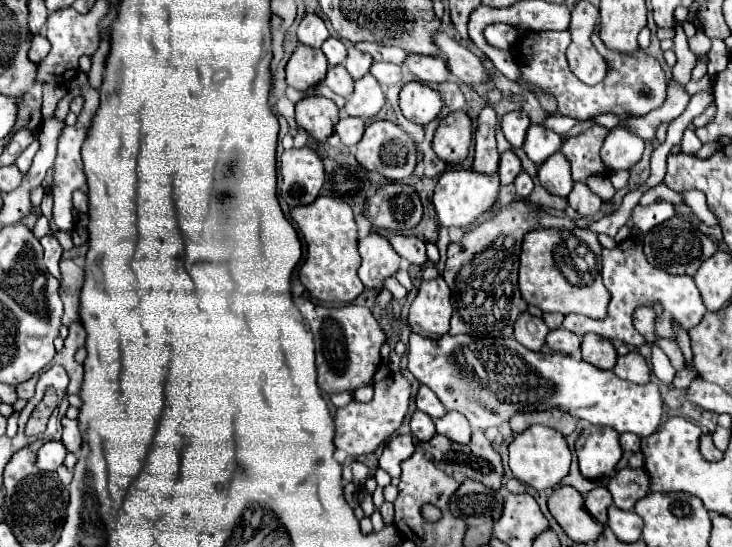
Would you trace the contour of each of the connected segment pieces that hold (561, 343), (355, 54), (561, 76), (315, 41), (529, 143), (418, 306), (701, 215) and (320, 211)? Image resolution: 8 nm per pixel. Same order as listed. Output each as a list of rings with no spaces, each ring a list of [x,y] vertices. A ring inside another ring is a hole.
[[[566,329],[550,331],[548,337],[546,337],[546,345],[552,351],[566,353],[566,355],[572,355],[572,357],[580,359],[580,337],[570,333],[570,331],[566,331]]]
[[[350,47],[350,49],[348,49],[348,57],[346,57],[346,61],[344,61],[344,67],[348,69],[348,73],[350,73],[354,79],[364,77],[364,75],[368,73],[370,65],[372,65],[372,57],[370,57],[368,53],[358,51],[356,47]]]
[[[540,31],[540,33],[526,33],[518,39],[516,51],[518,51],[518,65],[520,65],[520,81],[518,85],[528,91],[542,91],[556,99],[558,113],[576,117],[576,119],[588,119],[598,113],[630,113],[630,115],[646,115],[652,109],[660,107],[666,99],[666,77],[660,67],[660,63],[646,55],[642,49],[634,51],[634,61],[624,61],[622,53],[610,51],[604,47],[598,35],[592,35],[592,41],[596,45],[596,51],[606,59],[608,73],[602,83],[588,87],[584,85],[568,67],[566,61],[566,47],[568,47],[568,31]]]
[[[306,13],[304,19],[298,25],[300,43],[304,43],[308,47],[320,47],[328,37],[330,35],[328,35],[328,29],[326,29],[324,21],[314,13]]]
[[[530,125],[524,141],[524,153],[530,161],[540,165],[550,155],[554,155],[562,145],[562,137],[544,125]]]
[[[442,277],[422,281],[416,299],[410,305],[408,325],[414,333],[436,339],[448,333],[452,317],[450,289]]]
[[[699,190],[681,193],[686,205],[706,225],[716,225],[716,216],[708,208],[705,195]]]
[[[320,195],[312,205],[290,209],[290,217],[296,221],[298,229],[304,235],[308,257],[300,267],[302,285],[310,291],[310,295],[318,301],[326,303],[350,303],[362,291],[364,285],[358,276],[360,255],[357,247],[358,231],[352,209],[344,201],[336,201],[332,197]]]

